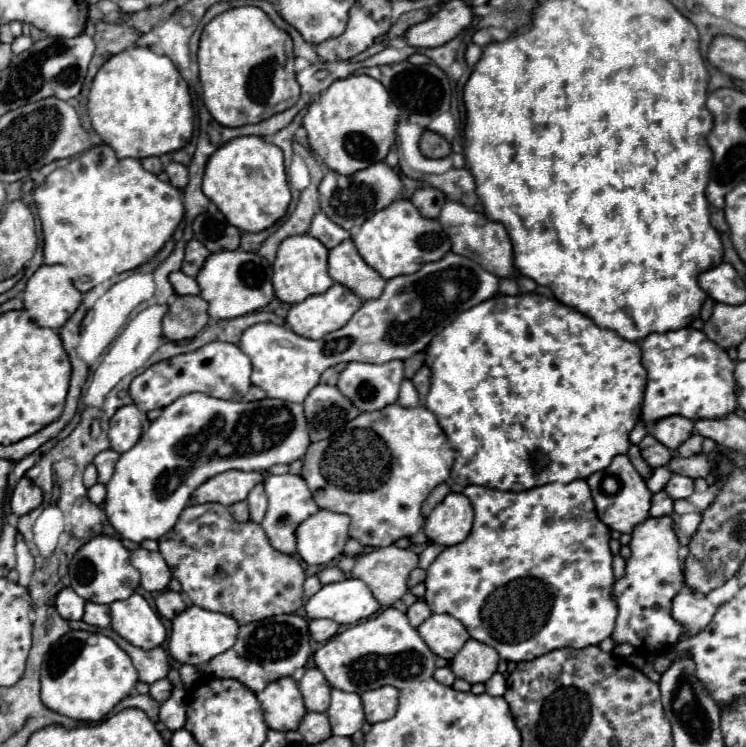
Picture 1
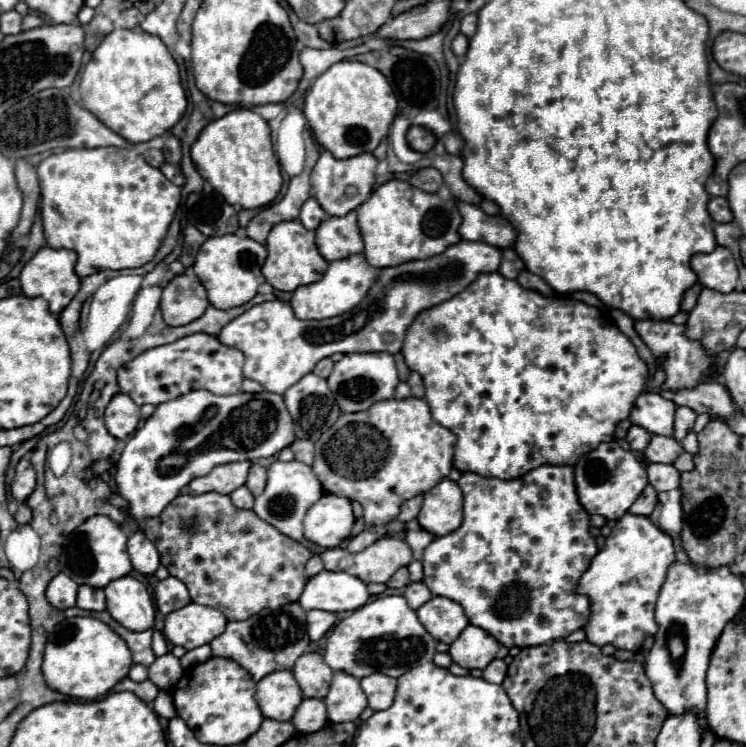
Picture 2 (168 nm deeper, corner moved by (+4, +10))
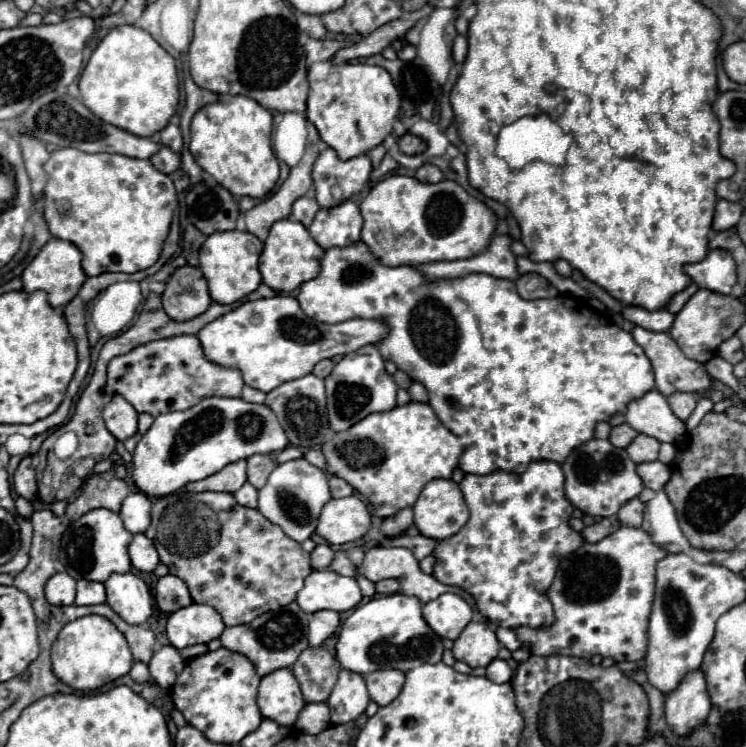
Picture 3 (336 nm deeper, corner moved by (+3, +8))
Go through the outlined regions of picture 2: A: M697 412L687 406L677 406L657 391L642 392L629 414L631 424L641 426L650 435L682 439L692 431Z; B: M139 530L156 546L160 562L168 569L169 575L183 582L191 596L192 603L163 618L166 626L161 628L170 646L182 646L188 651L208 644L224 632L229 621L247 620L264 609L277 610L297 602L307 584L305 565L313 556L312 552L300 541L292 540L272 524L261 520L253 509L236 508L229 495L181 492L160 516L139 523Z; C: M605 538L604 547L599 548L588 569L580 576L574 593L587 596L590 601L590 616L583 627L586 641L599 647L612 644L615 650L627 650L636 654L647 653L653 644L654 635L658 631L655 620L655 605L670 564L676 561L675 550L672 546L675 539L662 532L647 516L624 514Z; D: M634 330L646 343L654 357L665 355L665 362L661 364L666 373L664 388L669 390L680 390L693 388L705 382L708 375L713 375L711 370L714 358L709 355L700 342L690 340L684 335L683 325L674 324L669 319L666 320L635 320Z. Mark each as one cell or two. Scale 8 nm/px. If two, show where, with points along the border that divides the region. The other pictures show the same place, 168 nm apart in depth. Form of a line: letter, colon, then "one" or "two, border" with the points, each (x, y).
A: two, border (677, 406), (673, 419), (673, 436)
B: two, border (192, 602), (211, 605), (229, 620)
C: one
D: one

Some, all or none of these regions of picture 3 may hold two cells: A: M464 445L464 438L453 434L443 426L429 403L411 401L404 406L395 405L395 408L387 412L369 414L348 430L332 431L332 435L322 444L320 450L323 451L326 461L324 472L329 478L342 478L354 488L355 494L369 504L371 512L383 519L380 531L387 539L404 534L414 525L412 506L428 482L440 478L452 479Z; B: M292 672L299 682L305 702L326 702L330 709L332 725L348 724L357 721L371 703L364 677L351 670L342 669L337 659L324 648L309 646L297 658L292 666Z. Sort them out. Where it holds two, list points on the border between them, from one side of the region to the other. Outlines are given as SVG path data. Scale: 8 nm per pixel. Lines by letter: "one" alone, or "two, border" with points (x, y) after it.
A: two, border (411, 507), (409, 505), (405, 506), (383, 519)
B: two, border (341, 668), (334, 685), (326, 702)

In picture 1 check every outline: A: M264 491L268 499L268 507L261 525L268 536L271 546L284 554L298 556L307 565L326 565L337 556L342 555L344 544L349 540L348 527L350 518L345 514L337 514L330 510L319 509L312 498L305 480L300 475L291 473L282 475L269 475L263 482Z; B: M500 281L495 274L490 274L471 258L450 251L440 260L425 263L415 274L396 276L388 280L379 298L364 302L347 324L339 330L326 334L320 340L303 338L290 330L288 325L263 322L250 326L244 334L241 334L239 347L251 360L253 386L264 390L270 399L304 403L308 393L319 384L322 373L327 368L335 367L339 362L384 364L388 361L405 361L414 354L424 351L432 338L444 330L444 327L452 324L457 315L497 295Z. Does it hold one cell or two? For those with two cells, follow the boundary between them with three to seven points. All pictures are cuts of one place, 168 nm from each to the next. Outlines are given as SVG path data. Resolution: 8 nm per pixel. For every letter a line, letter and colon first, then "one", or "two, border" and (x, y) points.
A: two, border (318, 508), (294, 530), (296, 554)
B: one

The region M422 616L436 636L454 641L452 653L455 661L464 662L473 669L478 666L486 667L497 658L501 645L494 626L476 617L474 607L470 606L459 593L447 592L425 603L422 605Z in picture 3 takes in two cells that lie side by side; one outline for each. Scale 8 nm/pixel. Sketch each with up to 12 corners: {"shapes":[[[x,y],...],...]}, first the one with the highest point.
{"shapes":[[[459,593],[422,605],[425,622],[441,639],[454,641],[476,618]],[[476,617],[454,640],[455,661],[488,666],[500,647],[494,626]]]}

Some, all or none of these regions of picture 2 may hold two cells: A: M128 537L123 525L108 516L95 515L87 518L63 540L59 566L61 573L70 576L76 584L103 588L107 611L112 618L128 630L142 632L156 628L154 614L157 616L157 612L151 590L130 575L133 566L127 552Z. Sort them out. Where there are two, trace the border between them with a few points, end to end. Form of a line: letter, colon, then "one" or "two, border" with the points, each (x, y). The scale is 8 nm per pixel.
A: two, border (129, 575), (122, 575), (112, 579), (104, 588)

